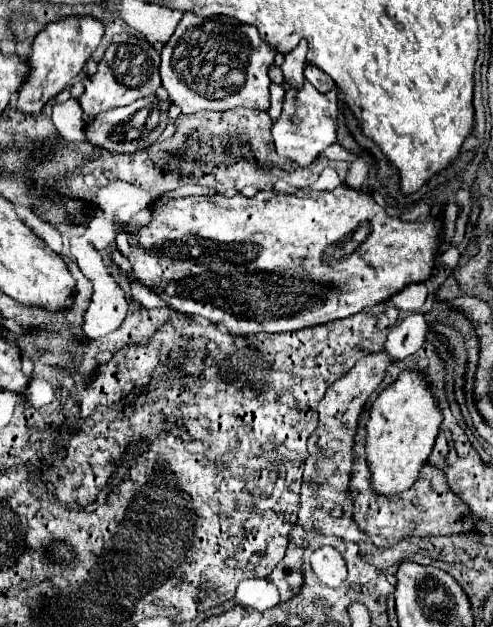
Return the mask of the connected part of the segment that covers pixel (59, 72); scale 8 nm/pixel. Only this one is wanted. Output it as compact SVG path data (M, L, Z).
M82 16L76 20L62 18L40 30L32 44L32 56L28 60L30 74L18 92L16 110L24 114L40 114L44 104L56 94L60 94L72 82L72 78L82 72L86 60L96 50L102 36L104 36L104 24L92 16Z

